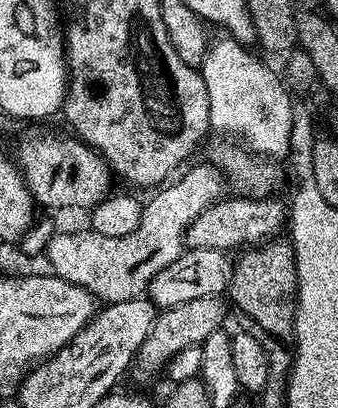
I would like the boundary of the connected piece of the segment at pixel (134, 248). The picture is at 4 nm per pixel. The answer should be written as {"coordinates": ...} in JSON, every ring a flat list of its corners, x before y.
{"coordinates":[[215,163,195,164,181,180,173,179,151,193,152,201,149,199,145,203,138,230,134,230,134,234,126,234,126,238,105,238,91,230,57,231,49,238,46,249,48,264,52,267,49,269,55,275,66,278,66,282,82,286,104,304,144,296,151,289,154,274,158,274,158,270,166,270,170,262,186,251,184,236,194,218,225,195,226,181,219,167]]}

